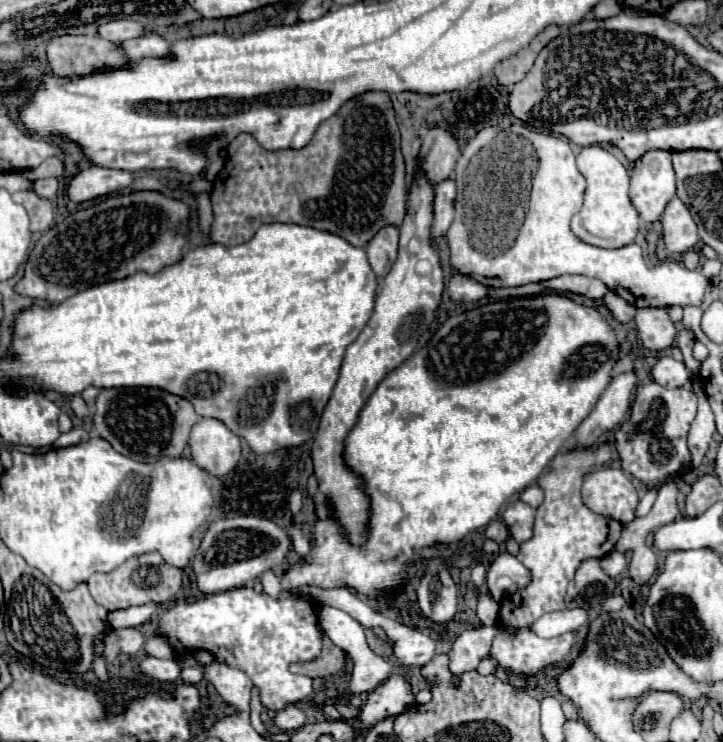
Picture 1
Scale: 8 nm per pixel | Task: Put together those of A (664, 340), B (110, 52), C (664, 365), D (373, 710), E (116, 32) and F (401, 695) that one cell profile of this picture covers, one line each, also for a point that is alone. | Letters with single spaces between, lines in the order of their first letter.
A
B
C
D F
E

